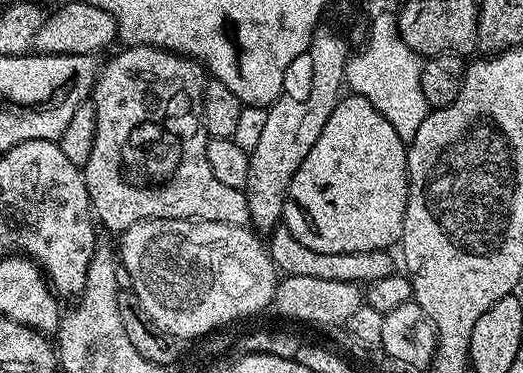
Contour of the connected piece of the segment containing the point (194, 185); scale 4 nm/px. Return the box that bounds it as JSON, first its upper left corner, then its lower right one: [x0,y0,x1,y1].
[83,45,249,235]

